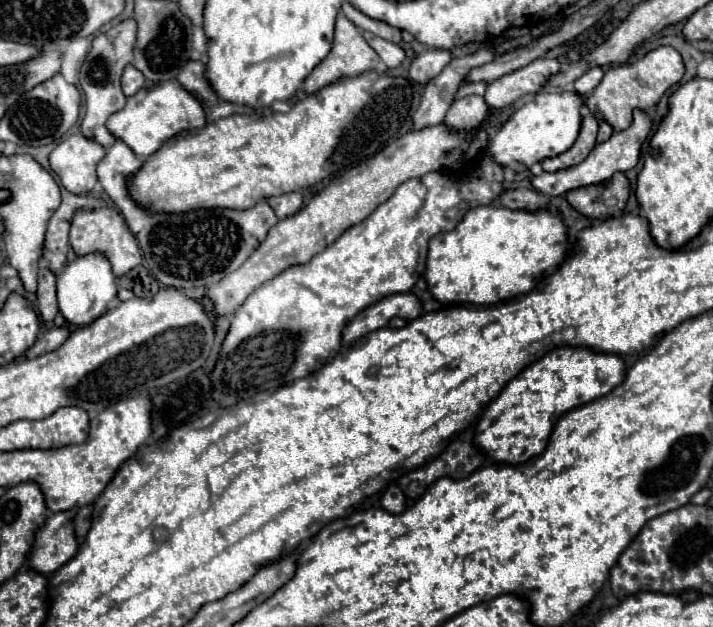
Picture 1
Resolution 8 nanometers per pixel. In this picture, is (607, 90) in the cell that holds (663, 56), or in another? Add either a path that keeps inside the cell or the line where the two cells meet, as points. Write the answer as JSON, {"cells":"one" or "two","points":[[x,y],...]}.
{"cells":"one","points":[[622,78]]}

